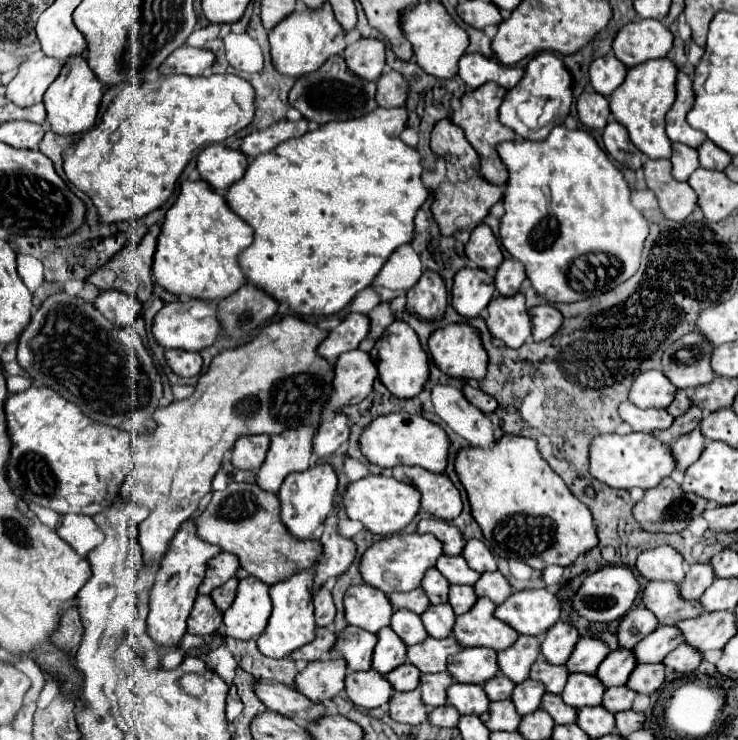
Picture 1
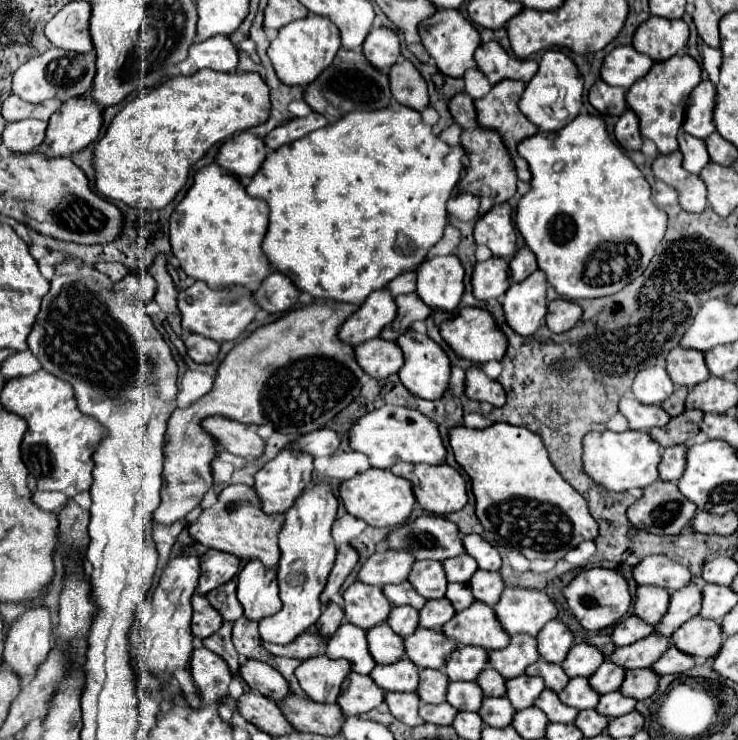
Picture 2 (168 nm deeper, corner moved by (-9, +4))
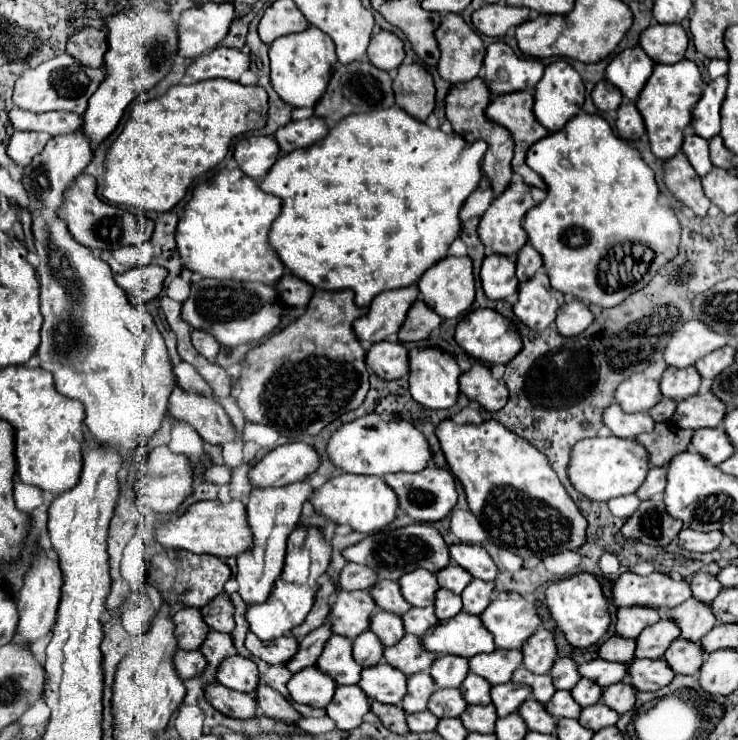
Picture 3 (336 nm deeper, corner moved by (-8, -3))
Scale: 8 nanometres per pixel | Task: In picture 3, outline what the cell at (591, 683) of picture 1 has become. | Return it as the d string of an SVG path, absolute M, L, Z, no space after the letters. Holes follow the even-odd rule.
M556 690L556 696L552 696L552 700L546 704L546 710L556 718L578 718L582 706L576 704L568 690Z

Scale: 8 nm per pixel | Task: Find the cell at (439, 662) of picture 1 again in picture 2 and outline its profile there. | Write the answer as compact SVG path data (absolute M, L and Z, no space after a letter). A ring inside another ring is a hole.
M417 627L413 635L403 639L405 655L421 669L443 669L445 659L453 649L457 649L457 643L449 641L441 631L435 629L423 629Z

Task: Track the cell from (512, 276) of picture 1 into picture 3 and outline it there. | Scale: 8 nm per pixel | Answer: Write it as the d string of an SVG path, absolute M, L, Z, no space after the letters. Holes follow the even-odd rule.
M530 244L520 248L520 252L516 254L516 276L518 276L518 280L524 282L524 280L532 278L540 268L542 268L540 254Z

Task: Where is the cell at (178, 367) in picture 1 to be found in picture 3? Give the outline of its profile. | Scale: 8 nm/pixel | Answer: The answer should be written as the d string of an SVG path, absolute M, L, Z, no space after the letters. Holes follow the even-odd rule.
M200 330L192 332L192 346L210 362L214 362L214 358L218 356L218 350L220 350L220 344L216 344L216 340L212 340L212 336L208 336L208 332L200 332Z

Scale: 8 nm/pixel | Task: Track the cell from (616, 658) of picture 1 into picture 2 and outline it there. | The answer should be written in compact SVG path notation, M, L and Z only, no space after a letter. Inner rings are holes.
M603 661L603 665L597 669L597 673L593 673L593 677L589 677L589 685L599 693L613 693L621 687L621 681L625 677L625 669L613 665L611 661Z

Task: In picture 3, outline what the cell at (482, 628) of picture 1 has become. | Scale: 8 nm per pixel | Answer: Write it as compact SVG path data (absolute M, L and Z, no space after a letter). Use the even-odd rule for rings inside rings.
M460 612L450 620L440 622L422 638L426 650L436 654L456 654L472 658L482 652L496 650L492 634L484 628L482 620L474 614Z

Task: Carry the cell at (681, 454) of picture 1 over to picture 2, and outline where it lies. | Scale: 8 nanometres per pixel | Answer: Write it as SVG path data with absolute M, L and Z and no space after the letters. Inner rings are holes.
M675 445L663 451L661 465L659 465L659 479L677 483L685 471L685 451L687 445Z

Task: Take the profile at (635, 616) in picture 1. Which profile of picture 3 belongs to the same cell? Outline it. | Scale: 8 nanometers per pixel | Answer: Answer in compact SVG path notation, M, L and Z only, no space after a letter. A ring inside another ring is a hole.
M612 636L600 646L598 656L610 662L632 662L634 648L636 648L636 640L624 636Z

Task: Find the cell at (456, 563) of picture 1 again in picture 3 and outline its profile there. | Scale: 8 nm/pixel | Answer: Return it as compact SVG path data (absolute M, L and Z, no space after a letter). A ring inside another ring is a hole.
M450 564L446 568L442 568L438 574L436 574L438 582L442 584L442 588L446 590L452 590L454 594L462 594L462 590L468 586L468 582L472 580L472 574L464 568L460 568L458 564Z

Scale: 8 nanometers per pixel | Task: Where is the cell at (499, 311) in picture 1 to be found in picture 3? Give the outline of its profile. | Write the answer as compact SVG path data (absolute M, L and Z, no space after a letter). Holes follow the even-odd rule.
M538 272L518 286L518 302L512 310L514 316L530 330L544 330L554 322L556 310L562 302L564 296L550 286L544 272Z

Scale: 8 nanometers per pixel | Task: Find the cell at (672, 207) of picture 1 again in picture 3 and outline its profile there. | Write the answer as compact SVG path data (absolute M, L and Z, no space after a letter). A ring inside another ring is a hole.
M678 152L674 158L664 162L664 184L666 188L690 210L694 210L696 216L706 216L710 202L704 196L700 176L694 172L694 168L688 164L688 158Z

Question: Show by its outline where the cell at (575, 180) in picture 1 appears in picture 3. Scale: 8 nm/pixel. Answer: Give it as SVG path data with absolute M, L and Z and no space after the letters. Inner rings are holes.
M578 114L566 128L532 144L526 154L526 164L546 182L546 198L530 208L522 228L530 244L540 252L544 272L554 290L570 294L584 304L612 308L632 292L644 288L662 264L678 252L680 224L672 208L656 202L658 186L654 172L628 142L612 134L610 124L600 114Z

